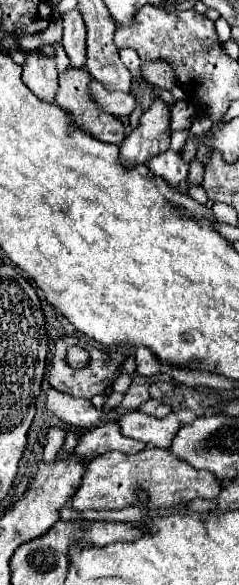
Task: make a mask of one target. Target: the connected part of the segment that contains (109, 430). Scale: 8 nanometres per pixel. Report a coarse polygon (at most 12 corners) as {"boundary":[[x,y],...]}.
{"boundary":[[114,421],[80,433],[74,453],[90,459],[108,451],[138,453],[142,441],[118,433]]}

